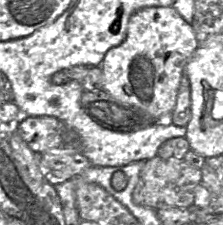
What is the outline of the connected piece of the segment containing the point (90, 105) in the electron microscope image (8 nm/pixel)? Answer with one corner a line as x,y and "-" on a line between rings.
101,89
99,91
84,90
81,97
81,104
87,114
94,121
102,125
104,128
114,129
114,131
122,133
136,131
152,123
162,122
154,120
141,110
117,100
109,93
107,93
104,89

